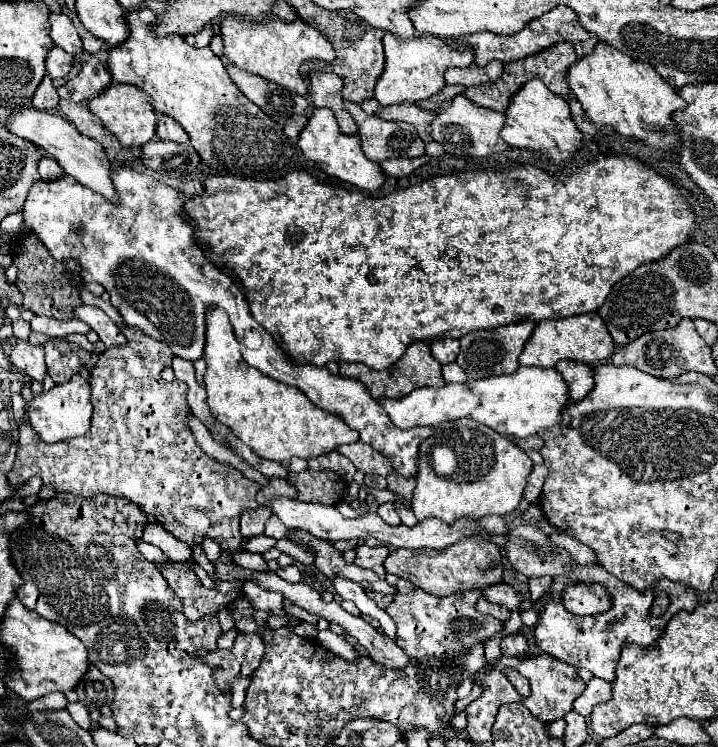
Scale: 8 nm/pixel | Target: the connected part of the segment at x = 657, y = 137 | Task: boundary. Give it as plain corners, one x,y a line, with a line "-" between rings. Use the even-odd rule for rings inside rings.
599,42
593,54
577,60
569,68
567,80
591,122
611,126
623,136
633,136
651,148
671,154
675,154
681,146
671,114
685,108
685,102
659,74
655,74
649,64
637,62
631,56

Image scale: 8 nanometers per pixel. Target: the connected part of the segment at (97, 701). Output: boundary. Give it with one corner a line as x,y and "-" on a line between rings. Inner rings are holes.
89,666
85,676
75,686
75,692
79,694
79,702
87,706
89,710
99,710
101,706
109,706
113,700
113,684
103,676
95,666

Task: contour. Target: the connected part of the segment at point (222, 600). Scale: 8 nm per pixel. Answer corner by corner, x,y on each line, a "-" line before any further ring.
191,558
185,564
173,562
173,560
169,560
163,566
157,564
157,568
163,574
163,578
167,580
169,588
179,596
179,600
183,604
183,614
191,622
201,620
205,616
209,616
209,618
217,616
223,608
229,608
241,596
239,588
235,588
227,594
203,588
201,580
193,572
193,566
191,566
193,562
195,560

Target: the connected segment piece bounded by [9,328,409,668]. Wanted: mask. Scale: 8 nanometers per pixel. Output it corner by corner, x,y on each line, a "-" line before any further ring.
123,328
123,334
127,336
127,346
119,348
107,348
95,368
91,370
91,392
93,392
93,422
91,428
85,436
55,442
55,444
45,444
35,436
35,430
31,428
29,422
19,424
19,440
17,440
17,460
15,468
9,472
11,484
23,484
31,476
41,474
43,484
53,484
57,492
71,492
79,496
95,496
95,494
111,494
111,496
123,496
129,498
133,504
139,508
145,508
145,514
155,516
165,530
169,530
175,538
187,542
187,544
201,544
203,538
213,538
219,542
223,554
221,560
215,562
217,578
219,580
245,580
251,578
255,580
263,590
273,590
283,594
283,598
291,600
293,604
305,608
307,612
313,612
317,616
323,616
325,620
339,624
351,638
363,646
369,656
389,668
403,668
407,664
409,656
385,634
377,632
365,618
353,616
341,608
337,600
333,602
323,602
319,590
307,586
307,584
291,584
287,580
281,580
273,572
255,572
247,568
239,568
233,564
231,554
241,548
241,532
239,532
239,514
243,508
257,508
257,492
259,484
253,480
247,480
239,470
219,464
217,460
209,458
199,444
195,442
189,426
187,426
187,384
175,380
171,384
161,380
161,370
171,364
171,350
167,350
167,344
159,340
151,340
149,336
143,336
137,328

